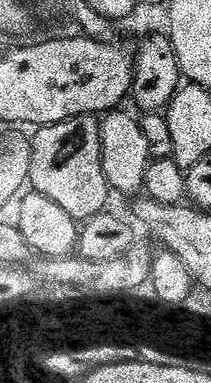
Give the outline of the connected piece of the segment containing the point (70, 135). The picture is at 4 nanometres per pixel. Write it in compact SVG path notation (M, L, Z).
M94 114L77 116L61 124L40 126L30 139L32 168L29 186L34 193L53 200L76 220L96 218L108 209L109 187L103 171L100 119Z

